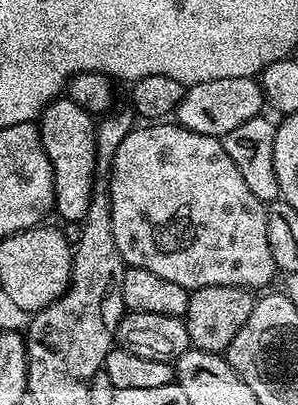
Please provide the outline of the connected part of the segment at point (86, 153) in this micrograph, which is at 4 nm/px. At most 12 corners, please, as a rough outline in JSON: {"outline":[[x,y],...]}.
{"outline":[[60,96],[37,119],[56,215],[82,223],[95,194],[97,122]]}

